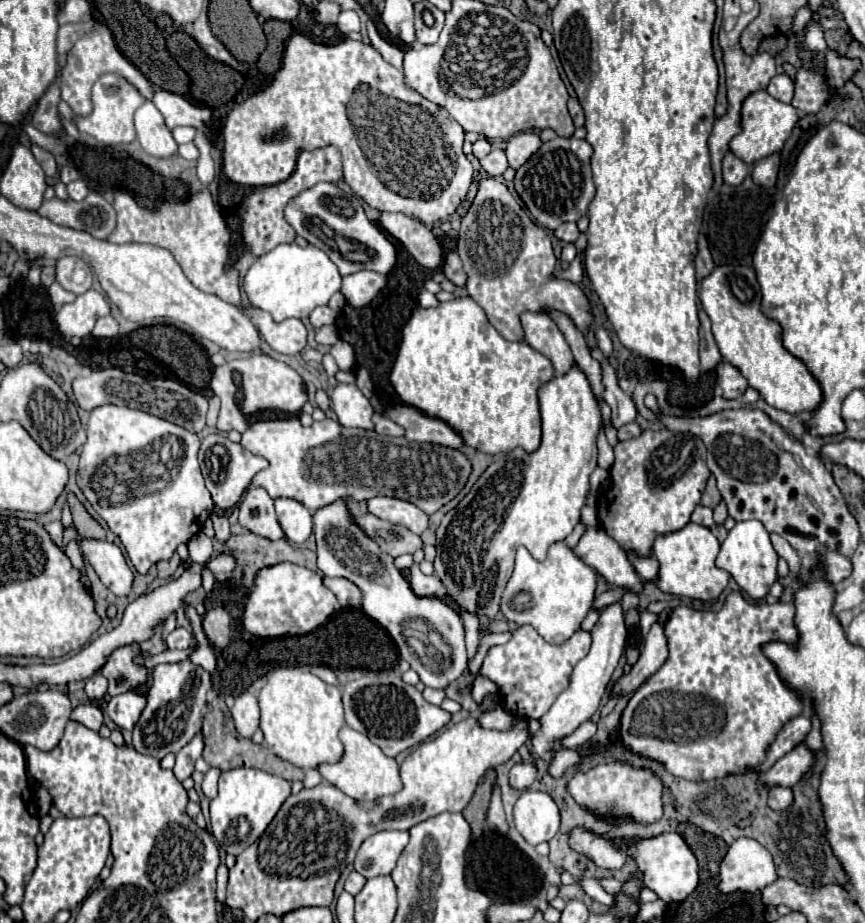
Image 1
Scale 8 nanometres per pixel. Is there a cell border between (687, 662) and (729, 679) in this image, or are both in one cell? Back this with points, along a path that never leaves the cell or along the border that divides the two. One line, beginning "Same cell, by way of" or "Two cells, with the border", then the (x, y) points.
Same cell, by way of (703, 670), (710, 692)

